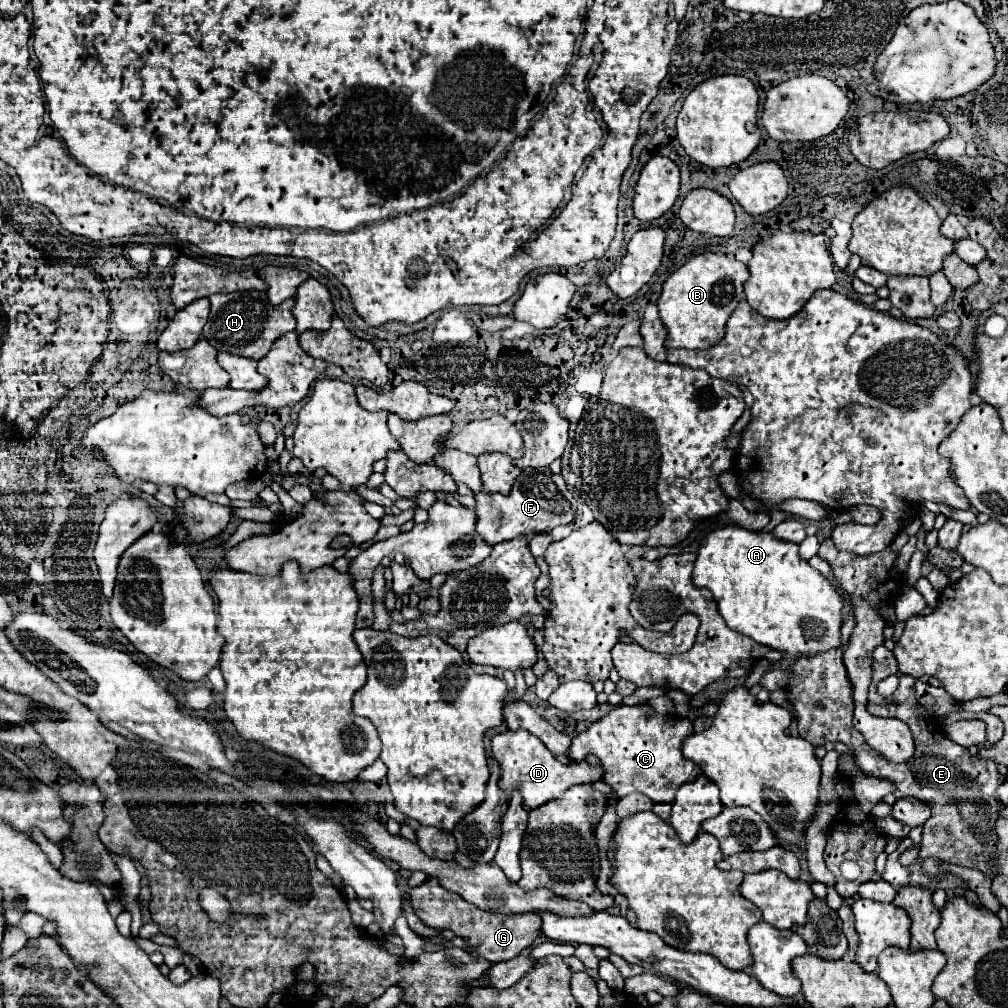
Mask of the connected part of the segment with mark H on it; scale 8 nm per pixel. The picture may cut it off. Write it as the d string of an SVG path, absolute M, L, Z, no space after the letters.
M238 291L238 293L226 293L226 295L212 295L210 297L210 317L204 325L204 337L218 349L228 351L232 355L250 357L250 359L262 359L272 343L296 329L296 319L292 317L292 305L294 299L286 299L280 305L272 305L268 301L266 291Z

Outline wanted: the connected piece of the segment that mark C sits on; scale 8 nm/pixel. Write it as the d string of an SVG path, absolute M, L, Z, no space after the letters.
M648 703L632 707L620 705L572 739L570 759L582 761L586 755L596 755L604 767L602 781L612 787L616 797L638 791L650 797L654 803L672 803L678 787L694 781L700 775L700 767L684 759L680 751L682 739L690 733L690 719L660 715Z

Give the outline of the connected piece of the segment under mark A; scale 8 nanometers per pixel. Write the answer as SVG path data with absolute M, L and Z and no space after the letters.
M726 525L722 529L710 531L698 549L698 559L694 563L694 585L712 591L718 611L730 629L754 639L760 645L786 651L790 655L816 655L826 649L840 645L840 625L842 625L842 597L830 585L826 577L814 571L808 561L798 553L800 545L792 541L782 541L774 533L750 531L738 525Z

